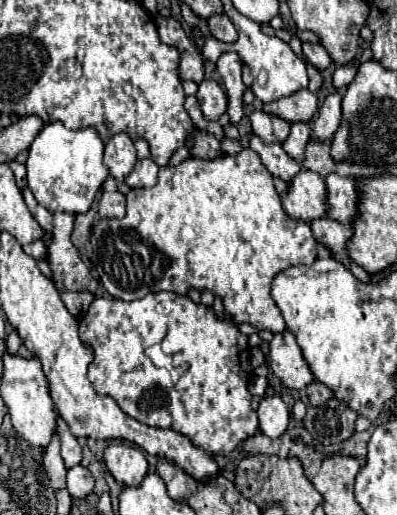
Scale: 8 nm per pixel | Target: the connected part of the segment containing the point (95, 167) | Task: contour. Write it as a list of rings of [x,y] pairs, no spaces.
[[[60,121],[54,123],[46,123],[40,133],[36,135],[36,139],[32,141],[30,149],[28,149],[28,161],[26,161],[26,169],[28,169],[28,187],[34,193],[36,201],[46,207],[50,213],[56,211],[66,211],[66,213],[86,213],[94,201],[96,191],[102,187],[104,179],[108,177],[108,169],[102,163],[102,153],[104,153],[104,143],[98,135],[98,131],[94,127],[86,127],[86,129],[76,129],[70,131],[66,129]]]

